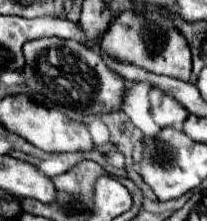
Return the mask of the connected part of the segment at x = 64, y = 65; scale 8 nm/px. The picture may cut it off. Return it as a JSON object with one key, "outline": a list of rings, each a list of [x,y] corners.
{"outline":[[[42,37],[32,39],[24,47],[26,65],[22,69],[26,77],[26,85],[32,91],[40,91],[46,95],[46,105],[56,109],[80,109],[82,115],[96,115],[120,109],[120,97],[124,91],[124,81],[118,73],[106,67],[102,55],[80,41],[66,41],[58,37]]]}

